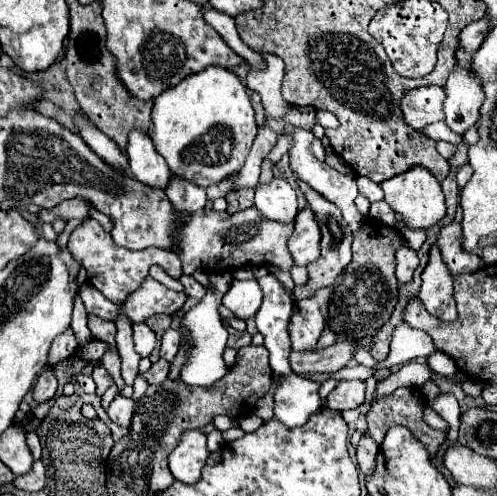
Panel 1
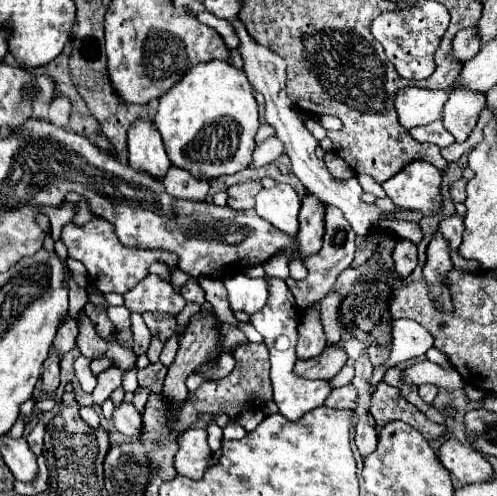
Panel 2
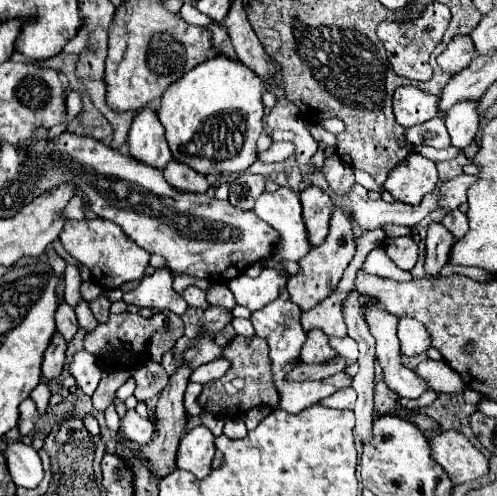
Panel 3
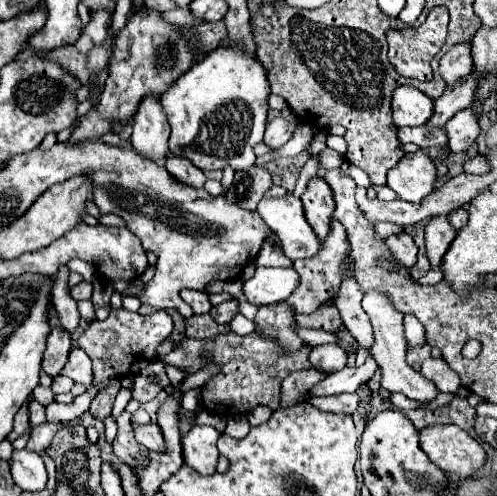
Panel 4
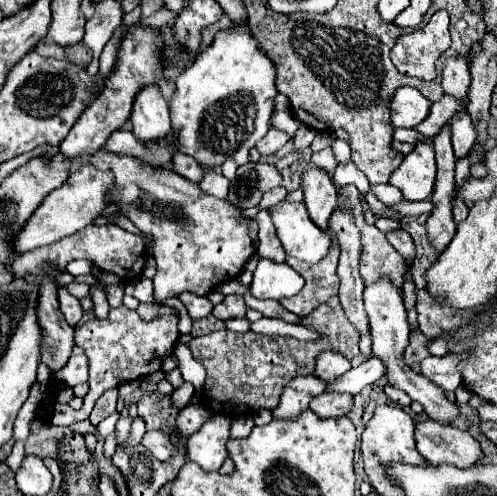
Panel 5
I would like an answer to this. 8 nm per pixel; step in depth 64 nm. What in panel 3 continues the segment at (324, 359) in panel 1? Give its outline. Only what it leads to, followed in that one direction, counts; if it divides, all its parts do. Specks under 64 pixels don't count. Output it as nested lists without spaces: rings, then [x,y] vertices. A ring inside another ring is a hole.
[[[338,358],[338,360],[332,360],[332,362],[328,362],[328,364],[300,364],[300,366],[296,366],[288,372],[288,380],[292,380],[292,382],[322,380],[322,378],[328,378],[328,376],[346,368],[344,358]],[[332,362],[336,362],[336,364],[332,364]]]

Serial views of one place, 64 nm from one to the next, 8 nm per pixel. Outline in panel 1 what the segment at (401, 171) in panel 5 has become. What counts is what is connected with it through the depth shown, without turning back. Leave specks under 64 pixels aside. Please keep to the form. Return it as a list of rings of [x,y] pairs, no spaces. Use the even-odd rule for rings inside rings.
[[[410,168],[408,172],[394,176],[392,180],[384,180],[380,186],[384,190],[384,200],[402,216],[400,220],[404,220],[412,228],[430,228],[446,214],[440,182],[428,172],[428,168]]]

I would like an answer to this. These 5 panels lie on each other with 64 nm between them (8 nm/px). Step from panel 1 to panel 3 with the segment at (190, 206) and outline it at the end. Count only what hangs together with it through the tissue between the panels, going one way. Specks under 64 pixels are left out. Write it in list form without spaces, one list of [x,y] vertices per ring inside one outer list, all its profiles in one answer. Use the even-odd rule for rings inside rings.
[[[170,160],[168,168],[164,168],[164,176],[176,190],[182,192],[206,192],[210,186],[206,182],[206,176],[200,176],[188,168],[188,164],[180,164],[178,160]]]

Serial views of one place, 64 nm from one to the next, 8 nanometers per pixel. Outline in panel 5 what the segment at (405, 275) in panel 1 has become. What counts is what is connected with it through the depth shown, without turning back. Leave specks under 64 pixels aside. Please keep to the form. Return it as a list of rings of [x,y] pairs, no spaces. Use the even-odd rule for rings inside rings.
[[[392,230],[392,232],[386,234],[386,238],[396,248],[396,252],[400,256],[404,256],[404,258],[410,258],[416,252],[414,242],[412,242],[412,238],[410,238],[410,234],[406,230]]]

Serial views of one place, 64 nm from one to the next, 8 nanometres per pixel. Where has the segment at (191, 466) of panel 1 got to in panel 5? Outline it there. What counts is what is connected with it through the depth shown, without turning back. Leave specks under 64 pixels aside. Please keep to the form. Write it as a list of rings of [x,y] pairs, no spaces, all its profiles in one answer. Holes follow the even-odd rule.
[[[212,416],[204,426],[192,434],[186,442],[186,454],[192,462],[200,464],[204,470],[218,470],[228,458],[226,442],[230,440],[230,418]]]

